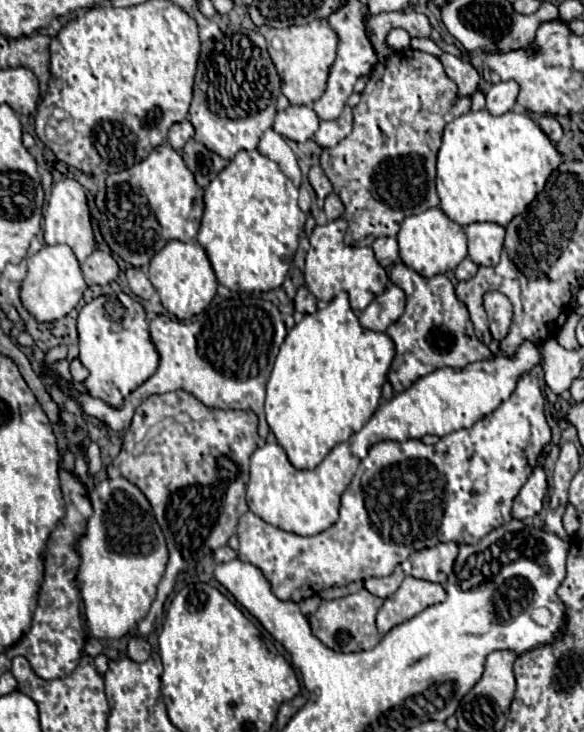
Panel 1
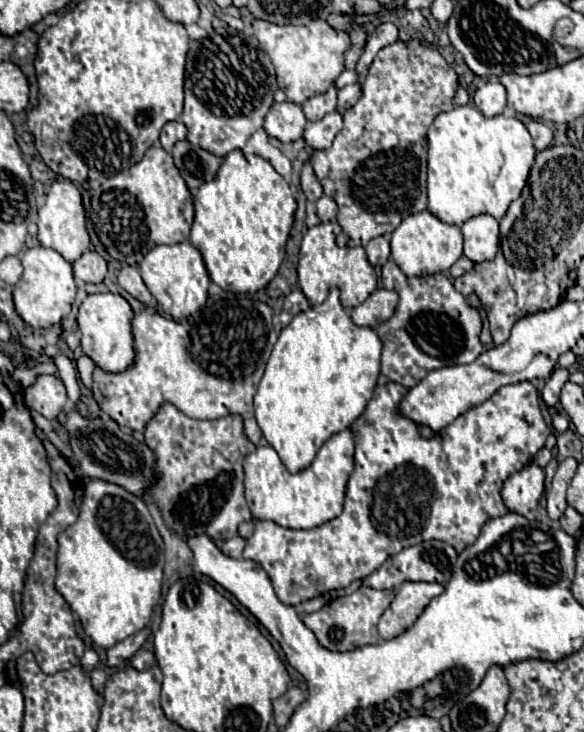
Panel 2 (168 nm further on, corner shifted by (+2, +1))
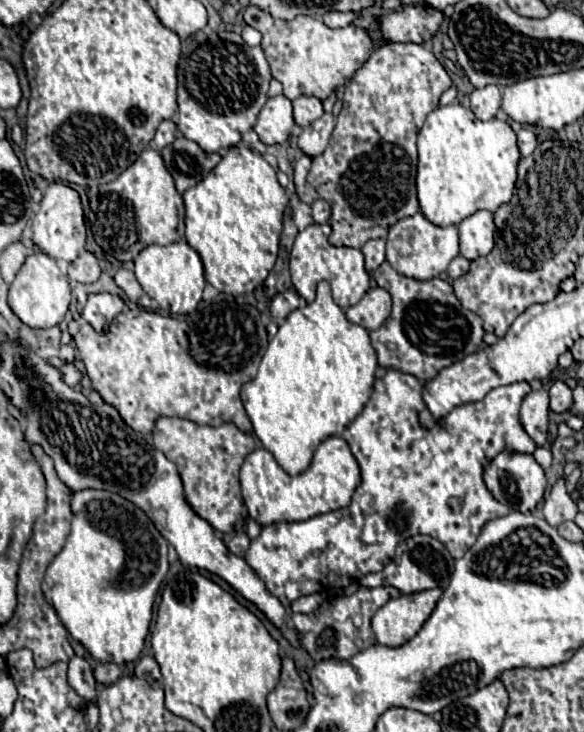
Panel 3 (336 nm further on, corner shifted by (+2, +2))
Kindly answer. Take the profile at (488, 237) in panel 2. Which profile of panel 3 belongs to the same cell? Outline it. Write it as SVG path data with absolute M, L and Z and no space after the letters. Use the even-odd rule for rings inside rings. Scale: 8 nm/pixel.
M479 210L473 216L465 218L457 228L459 228L461 254L467 260L475 260L475 258L485 256L493 250L495 224L493 224L493 214L491 212Z

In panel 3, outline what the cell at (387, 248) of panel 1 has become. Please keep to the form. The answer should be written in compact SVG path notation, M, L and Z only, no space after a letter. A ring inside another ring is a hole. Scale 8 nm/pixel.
M377 238L377 240L369 240L363 248L361 248L363 256L365 256L365 268L369 272L377 270L383 262L385 262L385 240Z

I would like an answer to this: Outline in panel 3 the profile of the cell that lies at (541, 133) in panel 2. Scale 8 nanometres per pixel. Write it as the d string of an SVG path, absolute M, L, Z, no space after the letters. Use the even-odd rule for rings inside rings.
M521 128L521 130L517 132L517 142L519 142L521 156L529 156L529 154L535 150L535 146L539 144L539 142L537 142L537 136L535 136L531 130L527 130L527 128Z

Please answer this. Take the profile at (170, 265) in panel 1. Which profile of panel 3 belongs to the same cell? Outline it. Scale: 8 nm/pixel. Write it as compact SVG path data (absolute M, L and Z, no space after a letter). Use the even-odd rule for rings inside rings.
M173 242L167 246L147 246L135 258L135 276L139 284L151 298L171 314L189 314L201 302L201 294L205 288L205 272L199 254L185 242Z

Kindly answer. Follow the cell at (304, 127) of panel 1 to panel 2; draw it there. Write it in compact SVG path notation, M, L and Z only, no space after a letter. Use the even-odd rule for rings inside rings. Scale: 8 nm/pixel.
M283 101L283 103L271 105L269 113L265 115L263 129L269 137L279 139L281 143L291 143L301 139L305 125L307 125L307 119L303 115L301 105Z

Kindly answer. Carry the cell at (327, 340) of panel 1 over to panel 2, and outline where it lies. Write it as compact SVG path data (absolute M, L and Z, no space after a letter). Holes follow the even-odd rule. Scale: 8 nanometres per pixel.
M331 287L331 289L329 289L329 295L327 295L327 299L325 299L321 305L309 307L305 313L295 315L295 317L291 319L291 323L289 323L285 329L281 329L281 335L279 335L279 339L277 339L273 351L271 351L271 357L269 357L269 361L267 361L267 367L265 367L263 379L261 379L261 383L259 383L259 389L257 389L255 397L253 397L253 405L255 405L255 419L257 419L257 425L259 425L261 431L263 431L263 437L265 437L267 443L277 451L279 459L283 461L283 465L287 467L289 473L299 473L299 471L303 471L305 467L309 467L311 461L315 459L317 449L319 449L333 433L339 433L339 431L347 429L347 427L365 411L365 407L367 407L367 403L369 403L369 399L371 399L371 395L373 395L377 377L379 377L379 357L381 357L381 343L379 343L377 333L375 333L373 329L369 329L369 327L357 327L357 325L351 321L351 317L345 313L345 309L343 309L341 303L339 303L339 289L337 289L337 287Z

